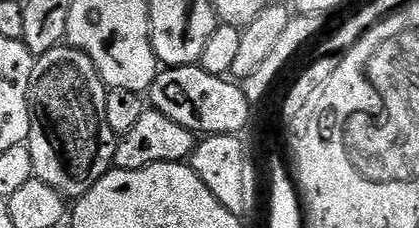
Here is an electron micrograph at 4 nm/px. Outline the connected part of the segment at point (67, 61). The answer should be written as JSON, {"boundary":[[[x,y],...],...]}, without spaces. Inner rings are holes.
{"boundary":[[[58,45],[53,47],[53,51],[45,51],[45,55],[35,59],[31,76],[31,130],[25,144],[29,147],[29,155],[33,155],[35,176],[49,183],[49,187],[62,193],[64,198],[84,197],[113,168],[117,134],[110,129],[106,120],[107,93],[108,88],[93,59],[72,45]]]}

